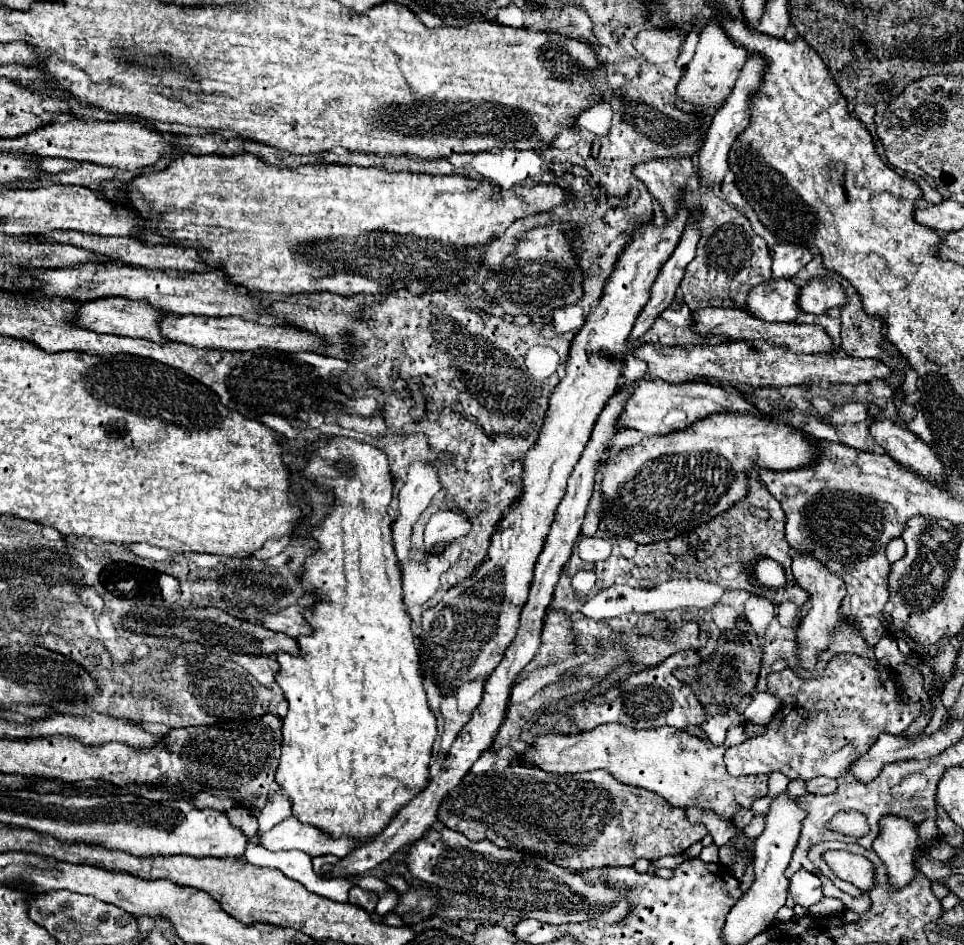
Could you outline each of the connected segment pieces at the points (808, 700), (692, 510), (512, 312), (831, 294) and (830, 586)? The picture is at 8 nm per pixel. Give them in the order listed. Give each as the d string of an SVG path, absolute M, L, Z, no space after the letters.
M833 655L825 667L821 677L803 679L795 669L785 669L779 673L771 673L767 679L767 691L777 697L779 709L775 711L771 723L765 727L765 733L753 739L747 739L741 745L729 747L725 751L727 771L735 777L739 775L769 775L769 773L785 773L789 779L813 779L813 777L841 777L849 765L865 753L875 741L879 733L901 735L921 713L921 703L903 703L899 695L899 687L895 681L895 673L881 665L875 659L865 659L859 655Z
M747 413L709 415L679 433L643 439L639 445L627 447L617 457L613 459L607 457L603 461L601 489L605 495L605 503L603 503L599 527L615 537L627 535L643 545L661 539L673 539L685 531L695 529L697 525L709 521L711 517L723 513L725 509L741 501L747 495L745 493L747 477L753 463L765 469L787 471L787 469L807 467L813 461L815 453L817 449L801 435L801 431L795 431L781 417L761 419Z
M551 225L521 235L515 255L505 259L503 269L483 285L487 295L497 301L495 305L501 305L507 317L517 317L519 311L525 315L547 315L581 297L581 269L575 263L575 253L569 251L565 229L565 225Z
M811 279L799 293L799 305L807 313L827 315L829 309L841 309L847 301L845 289L837 279Z
M795 551L793 553L793 575L797 579L797 583L809 591L811 595L811 609L807 611L807 615L803 615L799 629L797 629L797 643L801 647L801 665L805 669L813 669L817 655L821 651L825 651L831 643L831 631L839 619L839 607L841 601L845 597L845 581L841 581L841 577L837 577L835 573L829 573L829 569L825 569L821 565L821 561L817 561L815 557L809 557L809 553L805 551Z

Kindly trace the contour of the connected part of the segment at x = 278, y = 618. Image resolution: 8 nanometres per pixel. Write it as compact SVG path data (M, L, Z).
M293 605L293 607L287 607L287 609L275 613L275 615L265 615L261 619L261 625L265 625L267 629L285 633L289 637L309 635L309 633L313 633L313 629L305 621L305 611L307 611L307 607Z

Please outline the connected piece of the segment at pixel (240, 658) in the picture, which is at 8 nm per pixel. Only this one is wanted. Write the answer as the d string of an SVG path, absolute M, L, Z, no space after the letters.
M229 655L231 661L245 667L261 685L269 687L275 683L277 673L281 671L275 657L253 657L253 655Z

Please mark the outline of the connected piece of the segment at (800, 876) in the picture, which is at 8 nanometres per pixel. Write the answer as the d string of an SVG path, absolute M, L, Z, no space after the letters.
M797 871L791 877L789 893L793 895L795 903L803 905L803 907L811 907L811 905L815 905L815 903L819 903L823 899L821 881L819 881L817 875L813 875L809 871Z

